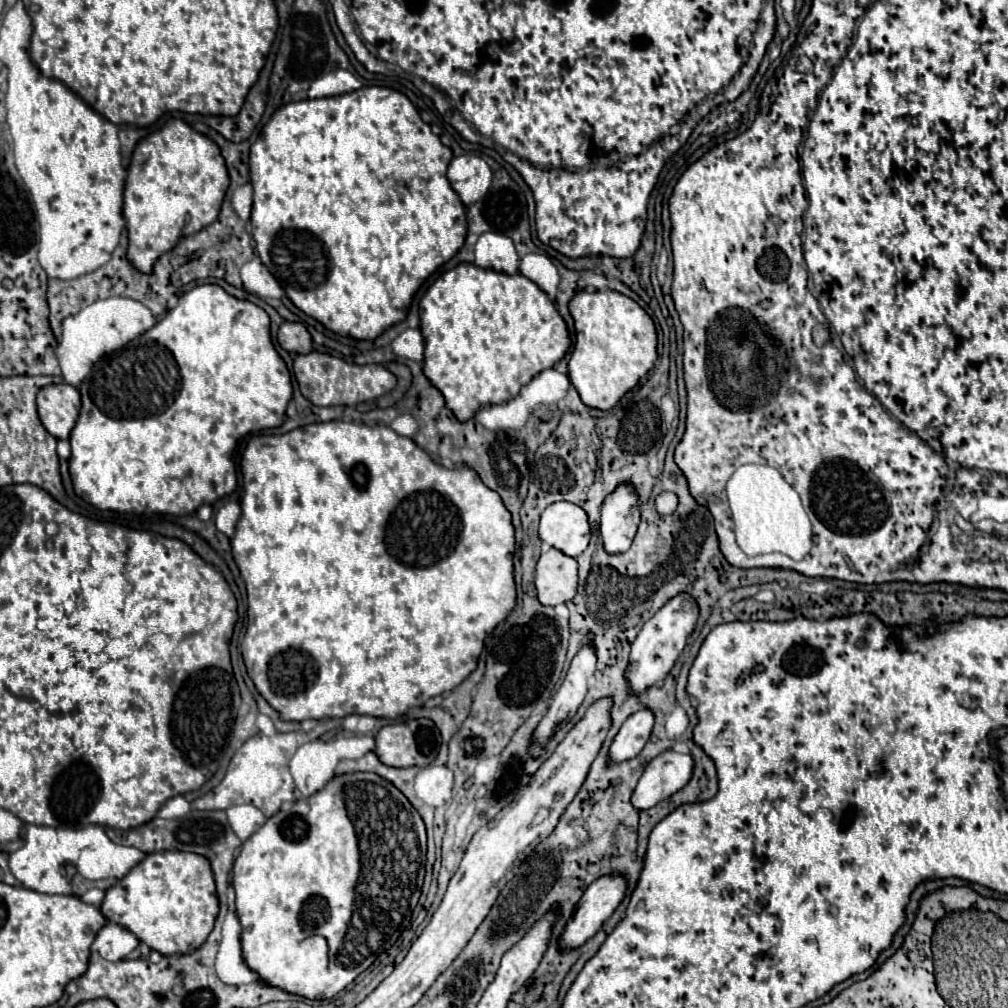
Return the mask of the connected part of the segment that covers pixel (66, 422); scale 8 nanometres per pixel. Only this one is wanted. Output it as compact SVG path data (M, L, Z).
M50 384L38 392L38 414L44 428L58 440L68 440L80 412L80 392L70 384Z

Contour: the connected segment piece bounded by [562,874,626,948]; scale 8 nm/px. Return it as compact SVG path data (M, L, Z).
M608 874L590 884L562 934L562 948L574 946L578 948L588 938L592 938L610 918L616 906L622 902L624 894L626 894L624 874Z

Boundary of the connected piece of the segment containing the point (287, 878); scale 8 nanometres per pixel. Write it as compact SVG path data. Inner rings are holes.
M374 772L336 776L314 796L280 808L242 844L234 862L232 886L236 892L236 914L242 924L246 964L262 982L286 992L310 1000L336 996L380 956L390 940L398 940L404 926L410 924L424 880L424 860L426 830L420 814L392 782ZM348 816L362 816L362 820L354 820L352 826ZM332 964L340 964L340 988L336 986L338 978L330 972Z

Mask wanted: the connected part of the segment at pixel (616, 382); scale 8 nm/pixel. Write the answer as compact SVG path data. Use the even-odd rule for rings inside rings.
M614 290L578 292L570 302L570 314L574 318L576 342L574 342L574 350L570 354L570 360L568 360L568 376L586 406L598 408L598 410L610 410L654 366L654 362L658 358L658 354L656 354L656 346L658 346L656 326L638 302L634 302L632 298L628 298L620 292L614 292Z

